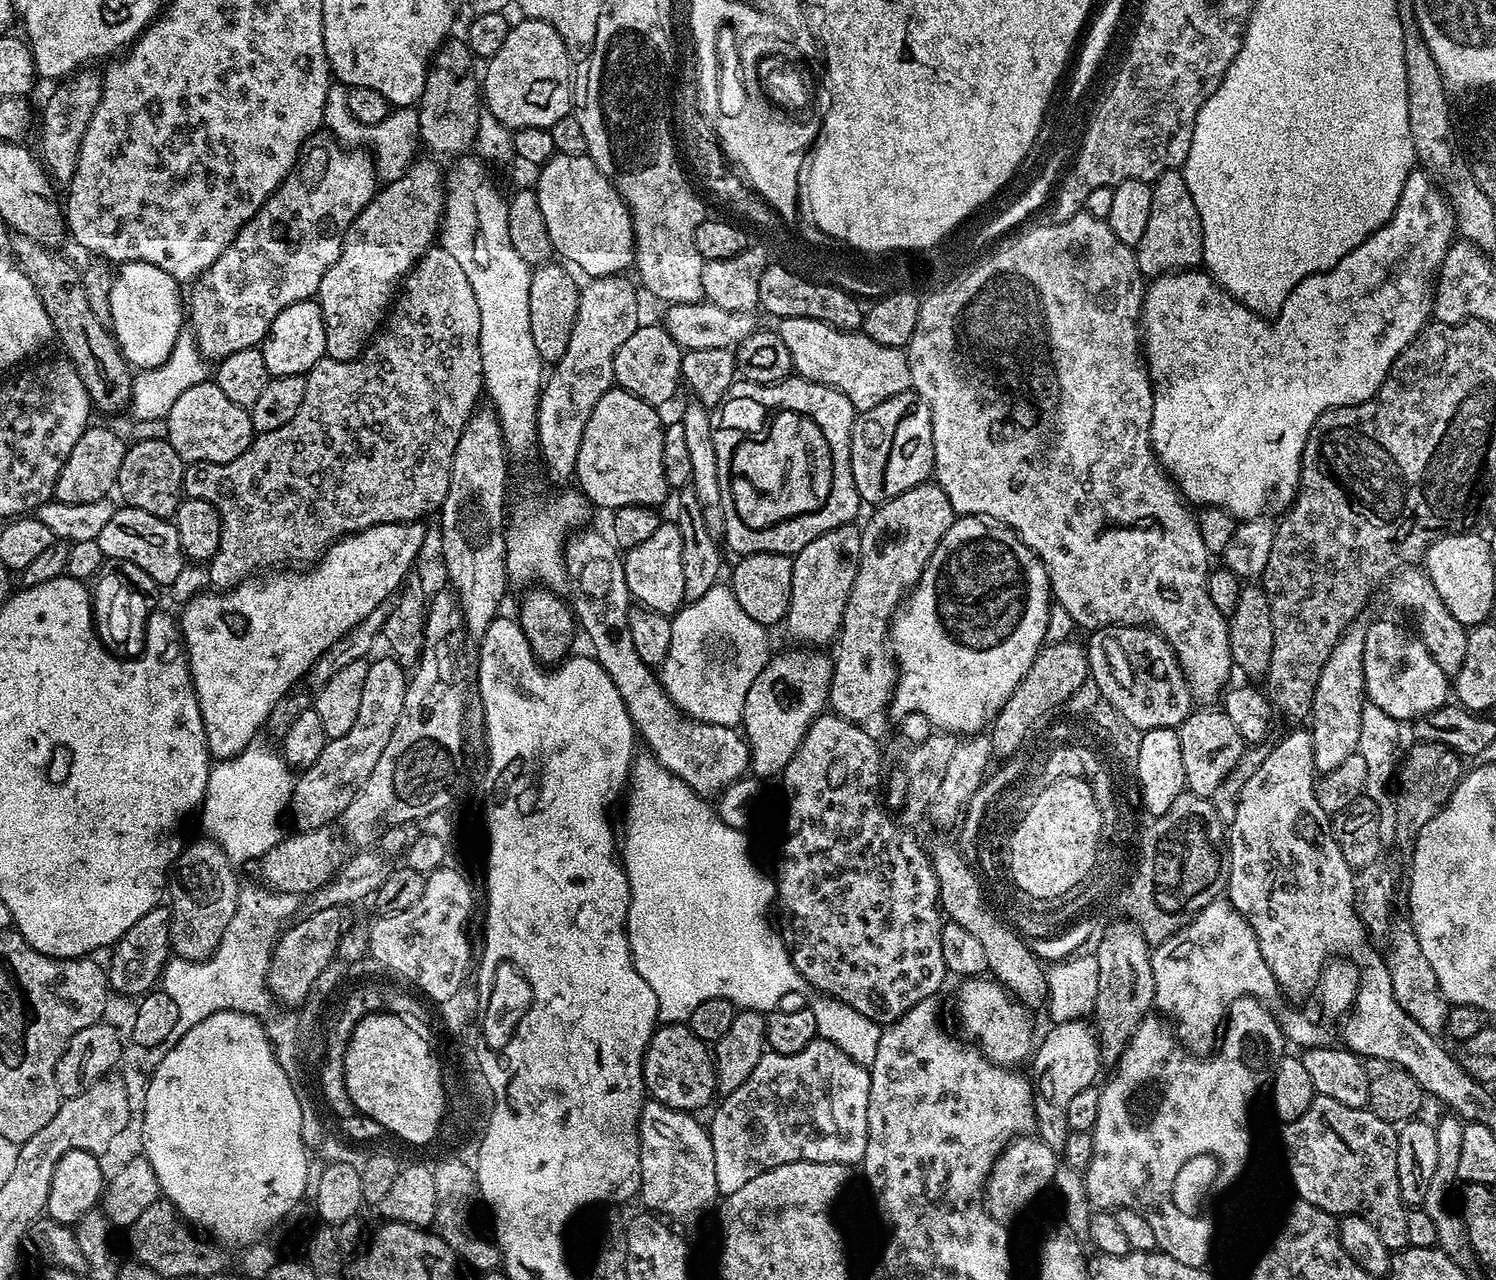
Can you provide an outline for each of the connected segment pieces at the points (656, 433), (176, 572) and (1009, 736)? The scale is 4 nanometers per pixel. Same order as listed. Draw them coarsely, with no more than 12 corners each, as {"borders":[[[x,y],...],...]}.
{"borders":[[[613,386],[594,406],[575,479],[593,505],[660,506],[665,425]],[[117,507],[96,541],[109,561],[174,583],[186,557],[175,523]],[[1073,638],[1041,647],[991,721],[992,750],[1015,755],[1024,717],[1059,709],[1089,679]]]}

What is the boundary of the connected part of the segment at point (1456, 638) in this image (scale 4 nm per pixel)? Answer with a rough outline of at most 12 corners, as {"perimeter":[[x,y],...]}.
{"perimeter":[[1405,566],[1387,581],[1400,608],[1416,608],[1419,635],[1450,678],[1469,629],[1446,610],[1427,571]]}

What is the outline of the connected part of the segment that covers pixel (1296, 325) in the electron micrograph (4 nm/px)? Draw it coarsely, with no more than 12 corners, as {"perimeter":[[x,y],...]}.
{"perimeter":[[1391,216],[1271,322],[1145,287],[1148,433],[1189,505],[1291,505],[1330,408],[1434,312],[1456,218]]}

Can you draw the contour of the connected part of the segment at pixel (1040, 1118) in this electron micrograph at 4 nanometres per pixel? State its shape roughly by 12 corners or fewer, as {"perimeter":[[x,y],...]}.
{"perimeter":[[1062,1020],[1039,1041],[1036,1122],[1064,1128],[1102,1067],[1093,1025]]}

